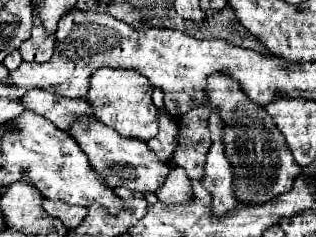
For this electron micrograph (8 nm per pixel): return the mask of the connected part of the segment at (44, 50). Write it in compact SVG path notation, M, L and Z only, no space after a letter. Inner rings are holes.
M35 17L35 27L33 27L33 35L31 39L27 39L21 47L19 47L19 53L21 53L21 59L23 61L37 61L37 63L45 63L49 61L49 57L53 55L53 43L55 43L55 37L53 35L47 35L41 21Z

